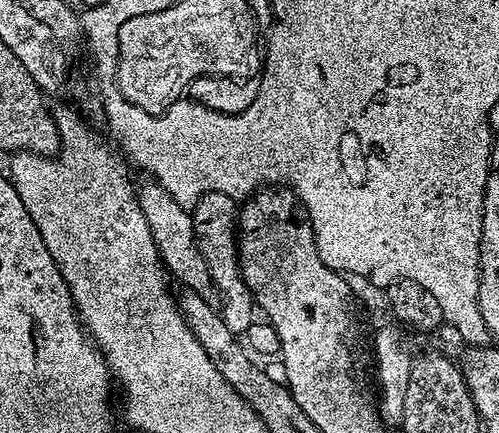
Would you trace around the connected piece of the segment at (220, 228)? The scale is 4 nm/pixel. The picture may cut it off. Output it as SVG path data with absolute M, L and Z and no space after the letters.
M204 193L198 199L196 205L192 206L191 216L193 218L193 235L197 242L197 250L203 255L207 263L207 271L213 280L213 287L217 290L219 298L219 312L223 323L235 334L241 335L246 332L250 324L255 321L255 298L250 293L247 283L241 277L241 262L237 256L237 247L239 244L238 234L235 232L235 221L229 217L221 217L221 213L232 211L235 201L234 198L223 195L222 193Z

